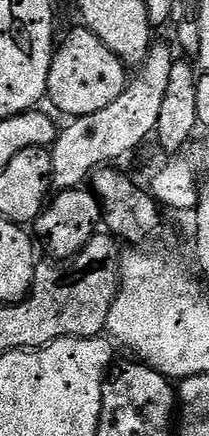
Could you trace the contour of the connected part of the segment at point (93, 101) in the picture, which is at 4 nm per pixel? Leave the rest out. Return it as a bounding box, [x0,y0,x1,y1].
[47,27,131,119]

